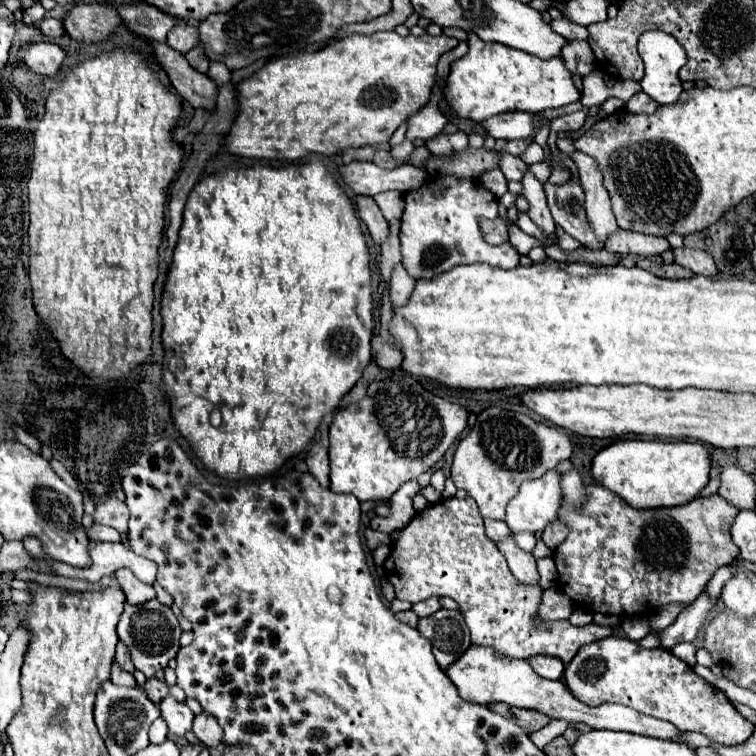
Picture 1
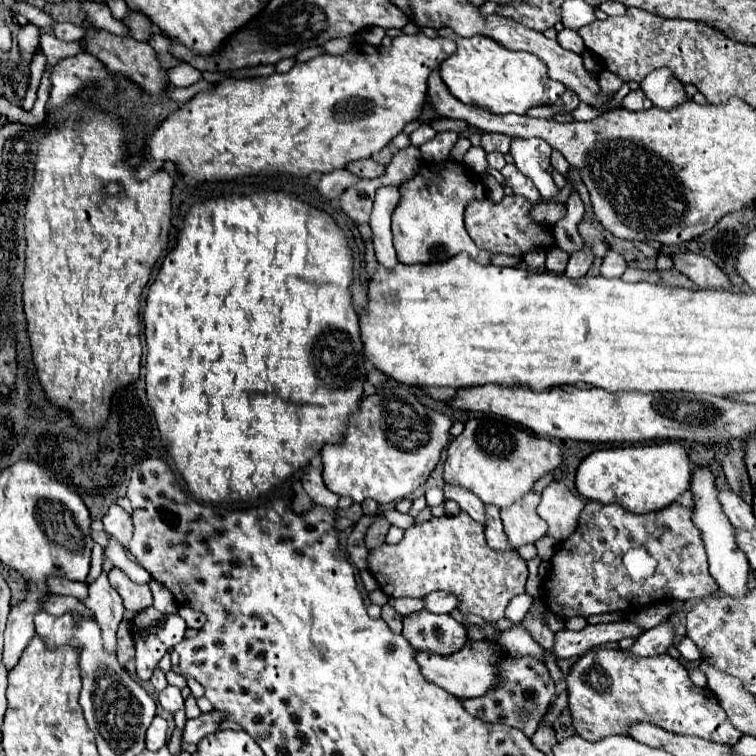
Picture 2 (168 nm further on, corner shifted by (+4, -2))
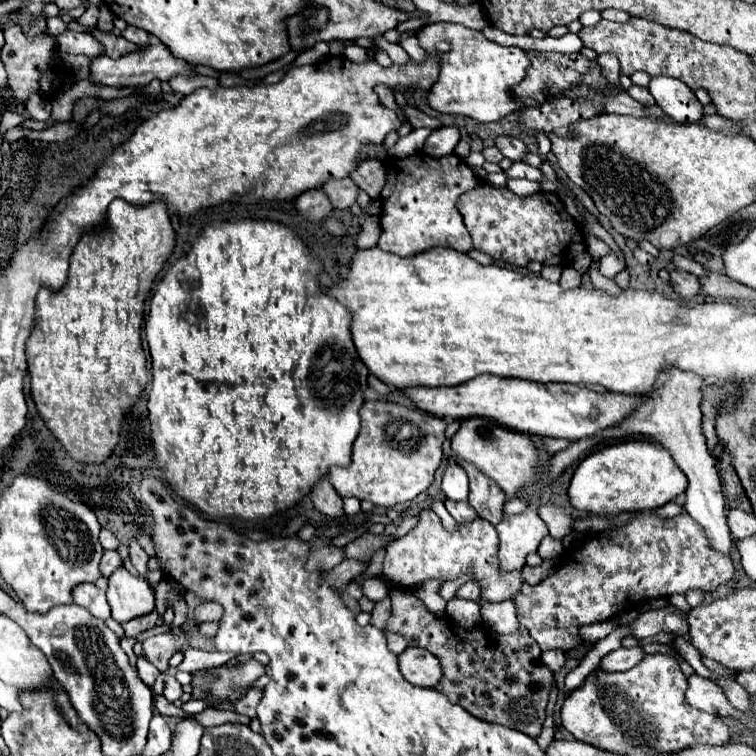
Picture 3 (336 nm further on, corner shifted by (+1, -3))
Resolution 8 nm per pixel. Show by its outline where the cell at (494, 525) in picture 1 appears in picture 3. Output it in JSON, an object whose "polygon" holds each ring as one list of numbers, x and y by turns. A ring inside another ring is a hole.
{"polygon":[[453,461,447,463,445,473,443,473,443,491,453,501,467,501,469,483,467,483,467,473,461,465]]}

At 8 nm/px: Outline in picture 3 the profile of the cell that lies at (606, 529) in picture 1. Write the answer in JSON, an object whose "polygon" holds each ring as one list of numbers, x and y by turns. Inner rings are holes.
{"polygon":[[643,511,637,513,633,521,629,521,625,527,597,533,597,539,589,539,577,551,577,555,567,565,563,565,555,575,543,579,535,587,523,583,519,593,513,597,513,603,517,609,519,623,539,643,541,651,561,649,567,653,579,645,577,629,581,625,607,621,621,611,635,609,645,599,687,593,689,589,703,589,709,593,717,585,727,583,731,577,731,561,721,561,717,551,711,549,703,527,699,527,699,523,695,523,687,513,681,513,675,519,661,519,653,511]]}

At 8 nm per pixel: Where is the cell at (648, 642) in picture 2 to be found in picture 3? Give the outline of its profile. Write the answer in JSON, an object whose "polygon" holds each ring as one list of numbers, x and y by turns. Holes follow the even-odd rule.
{"polygon":[[641,645,633,647,633,649,617,649,617,651,611,651,607,653,601,663,599,663,599,669,605,671,605,673,613,673,613,671,629,671,631,667,635,667,639,663,639,659,643,659,643,651,641,651]]}

